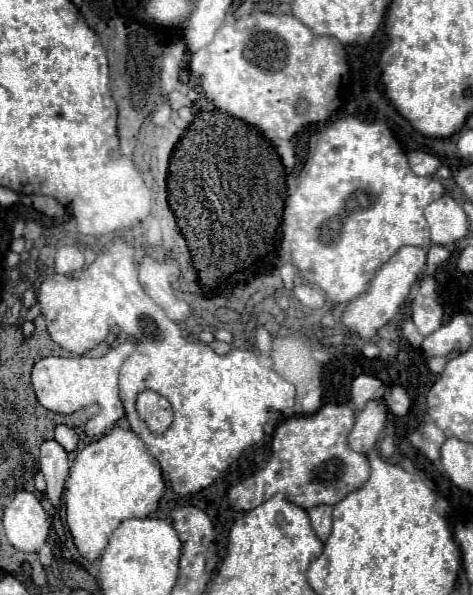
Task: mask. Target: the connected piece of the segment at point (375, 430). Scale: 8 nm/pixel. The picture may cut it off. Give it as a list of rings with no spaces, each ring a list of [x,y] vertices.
[[[382,399],[370,401],[366,409],[360,411],[356,417],[356,425],[348,437],[350,449],[356,453],[368,453],[380,437],[384,421],[386,421],[386,403]]]

